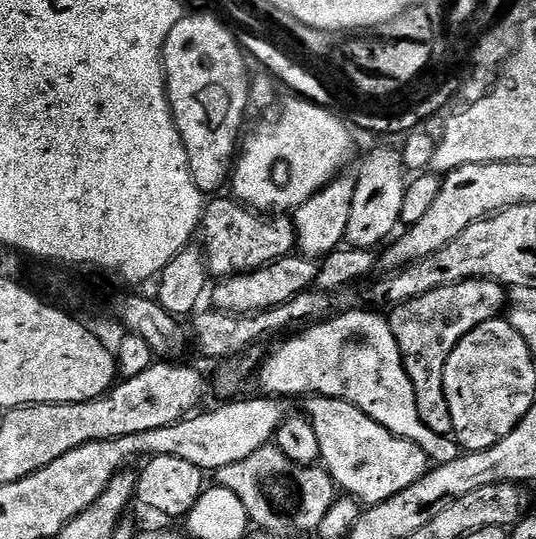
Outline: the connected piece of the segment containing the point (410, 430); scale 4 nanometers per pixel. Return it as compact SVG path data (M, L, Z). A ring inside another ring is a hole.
M346 310L343 314L336 314L307 325L303 334L294 334L287 342L280 343L258 370L258 386L262 389L259 391L282 400L301 399L303 396L344 400L360 408L360 412L376 420L376 424L388 428L388 432L416 444L434 466L456 460L460 453L457 441L451 435L432 432L432 428L427 428L424 420L420 420L420 412L416 412L416 394L412 392L412 380L408 380L400 356L400 344L396 344L396 336L392 336L389 317L385 313L373 314L370 310Z

